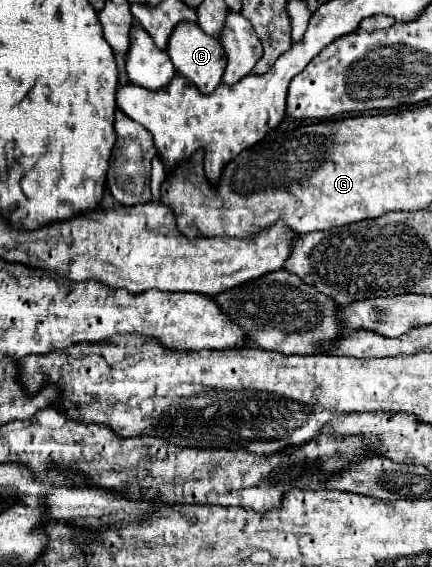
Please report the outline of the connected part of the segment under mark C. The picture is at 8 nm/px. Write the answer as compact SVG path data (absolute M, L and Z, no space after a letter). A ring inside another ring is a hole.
M181 24L181 28L177 28L177 32L169 38L167 54L171 56L177 74L191 80L201 94L211 94L221 84L223 70L227 64L223 46L217 38L205 34L197 24Z

